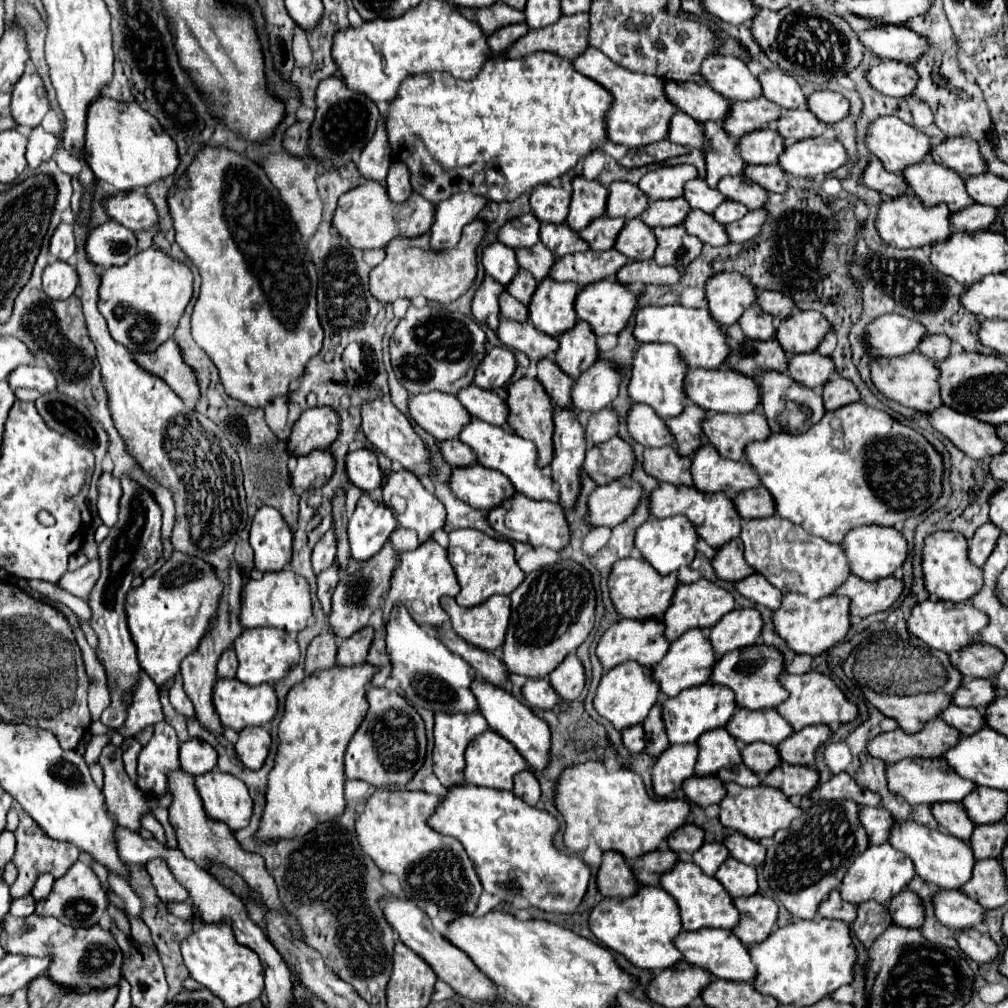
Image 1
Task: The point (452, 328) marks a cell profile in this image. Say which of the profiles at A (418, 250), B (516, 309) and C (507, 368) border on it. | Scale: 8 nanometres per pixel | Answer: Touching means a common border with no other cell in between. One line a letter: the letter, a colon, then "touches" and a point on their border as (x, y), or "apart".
A: touches (434, 303)
B: apart
C: touches (476, 365)

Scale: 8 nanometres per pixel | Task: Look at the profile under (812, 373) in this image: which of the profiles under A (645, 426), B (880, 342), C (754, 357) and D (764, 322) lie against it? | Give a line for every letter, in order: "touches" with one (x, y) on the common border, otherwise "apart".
A: apart
B: apart
C: touches (787, 364)
D: apart

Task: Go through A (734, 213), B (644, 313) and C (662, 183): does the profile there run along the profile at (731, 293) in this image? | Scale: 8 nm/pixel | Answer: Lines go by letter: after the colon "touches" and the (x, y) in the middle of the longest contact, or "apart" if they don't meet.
A: apart
B: touches (713, 320)
C: apart

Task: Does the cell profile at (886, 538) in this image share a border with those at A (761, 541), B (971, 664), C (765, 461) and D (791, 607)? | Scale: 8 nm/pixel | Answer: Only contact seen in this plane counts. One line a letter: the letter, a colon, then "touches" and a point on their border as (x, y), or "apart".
A: touches (844, 559)
B: apart
C: touches (869, 524)
D: apart

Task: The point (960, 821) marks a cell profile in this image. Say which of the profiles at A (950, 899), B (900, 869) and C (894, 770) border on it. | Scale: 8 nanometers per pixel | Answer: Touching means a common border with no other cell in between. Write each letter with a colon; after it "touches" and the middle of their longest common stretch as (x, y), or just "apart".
A: apart
B: apart
C: touches (945, 801)

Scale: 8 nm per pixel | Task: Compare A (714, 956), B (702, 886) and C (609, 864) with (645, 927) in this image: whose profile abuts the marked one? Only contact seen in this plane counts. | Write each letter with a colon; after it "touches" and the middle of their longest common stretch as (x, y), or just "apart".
A: touches (676, 947)
B: touches (675, 901)
C: touches (624, 897)

